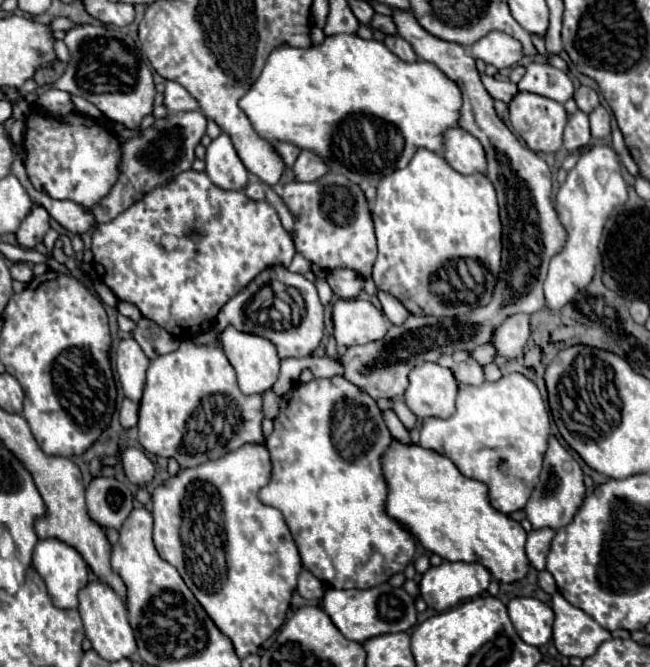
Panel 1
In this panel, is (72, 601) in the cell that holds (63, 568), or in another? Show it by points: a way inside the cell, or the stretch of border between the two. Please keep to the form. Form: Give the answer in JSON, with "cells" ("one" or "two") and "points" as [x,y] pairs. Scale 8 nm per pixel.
{"cells":"one","points":[[58,584]]}

